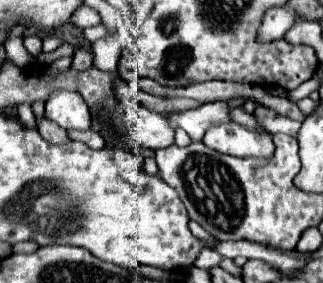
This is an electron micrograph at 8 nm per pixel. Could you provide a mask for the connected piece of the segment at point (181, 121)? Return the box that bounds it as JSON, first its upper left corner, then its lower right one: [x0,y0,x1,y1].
[167,102,229,140]

